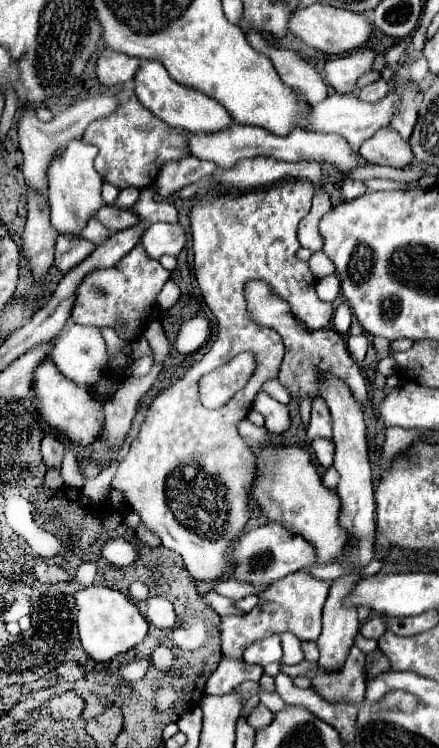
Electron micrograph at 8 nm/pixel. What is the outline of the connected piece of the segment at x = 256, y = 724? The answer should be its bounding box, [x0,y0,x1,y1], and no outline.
[247,703,273,729]

